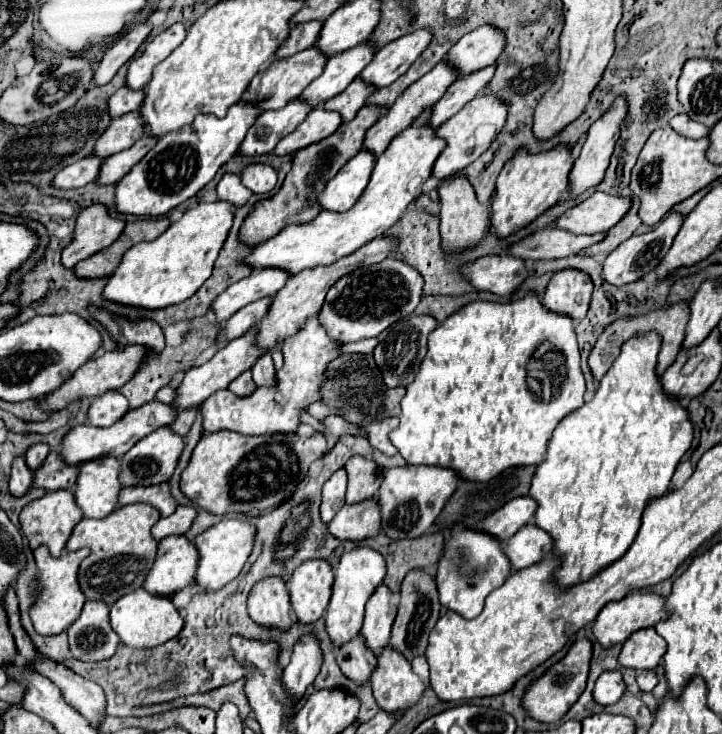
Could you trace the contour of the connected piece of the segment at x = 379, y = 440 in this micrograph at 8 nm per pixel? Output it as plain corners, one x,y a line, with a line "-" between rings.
387,418
387,420
381,420
381,422
367,424
365,430
369,434
369,442
373,444
373,448
385,452
387,456
397,454
397,448
389,442
389,432
393,428
397,428
397,424
399,424
399,418

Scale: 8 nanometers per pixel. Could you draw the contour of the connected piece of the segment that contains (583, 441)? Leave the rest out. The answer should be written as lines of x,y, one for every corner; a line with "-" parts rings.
657,332
629,338
593,400
561,420
545,462
537,466
529,490
539,502
535,524
555,538
555,554
563,558
557,580
563,586
589,580
627,552
647,500
669,490
681,456
691,448
695,426
681,400
663,390
655,370
659,350

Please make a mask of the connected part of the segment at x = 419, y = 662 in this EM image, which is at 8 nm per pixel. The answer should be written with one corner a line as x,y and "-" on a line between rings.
421,654
421,656
415,656
413,662
411,662
411,666
413,666
413,672
415,672
423,682
429,680
429,664
427,664
427,658
425,658
423,654

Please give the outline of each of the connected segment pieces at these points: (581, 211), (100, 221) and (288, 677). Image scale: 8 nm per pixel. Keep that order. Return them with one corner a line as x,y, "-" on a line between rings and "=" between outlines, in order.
595,192
581,204
569,208
565,214
555,218
555,226
573,234
597,234
613,228
623,214
629,210
631,200
=
93,204
85,208
77,218
75,238
65,248
61,262
67,268
73,268
77,262
113,244
123,230
125,230
125,220
121,220
119,216
113,216
105,204
=
315,632
303,634
293,648
289,666
283,670
285,690
297,700
301,700
307,686
317,678
321,666
323,666
321,640
317,638

